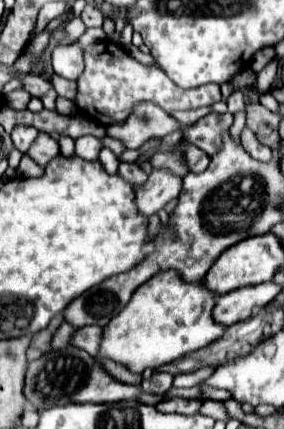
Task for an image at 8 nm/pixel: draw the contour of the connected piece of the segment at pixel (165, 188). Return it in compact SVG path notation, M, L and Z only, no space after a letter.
M153 168L147 184L143 184L141 188L137 188L137 206L141 214L155 214L161 208L165 208L165 204L173 198L177 198L181 192L181 176L175 176L171 170L167 168Z

